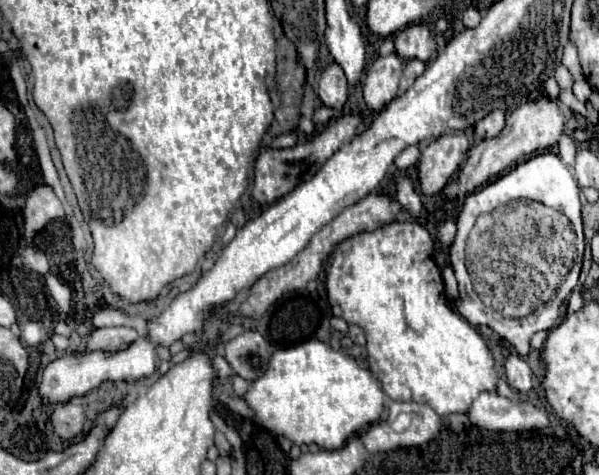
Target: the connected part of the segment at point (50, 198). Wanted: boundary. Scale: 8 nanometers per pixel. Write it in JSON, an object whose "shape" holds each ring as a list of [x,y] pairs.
{"shape":[[[42,184],[32,188],[32,192],[26,198],[26,208],[24,208],[24,228],[26,236],[34,238],[50,220],[64,218],[64,206],[60,198],[54,194],[52,186]]]}

